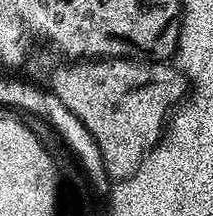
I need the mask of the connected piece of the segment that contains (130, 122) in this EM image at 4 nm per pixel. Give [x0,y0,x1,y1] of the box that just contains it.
[52,58,187,182]

